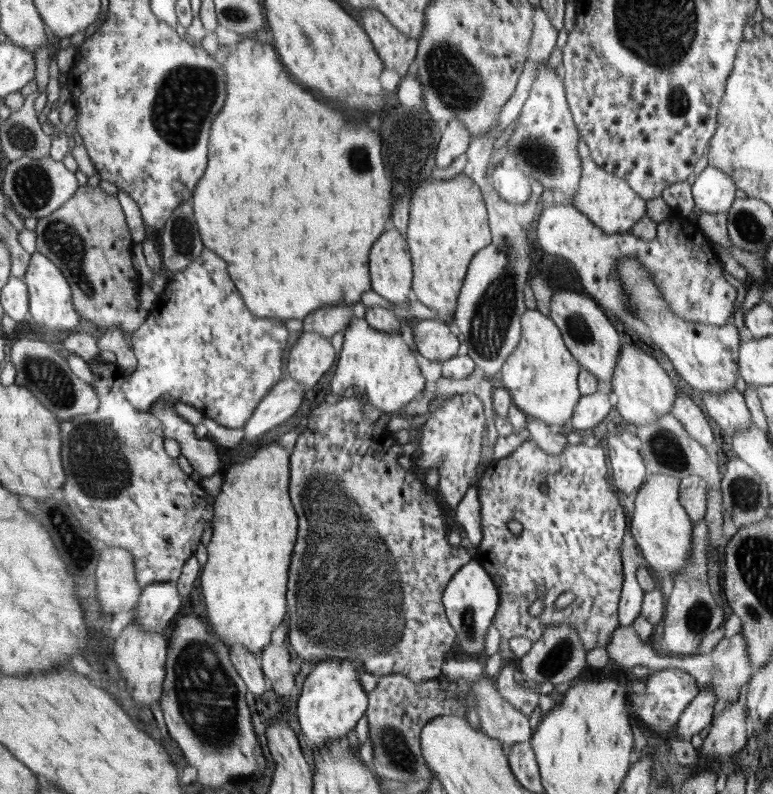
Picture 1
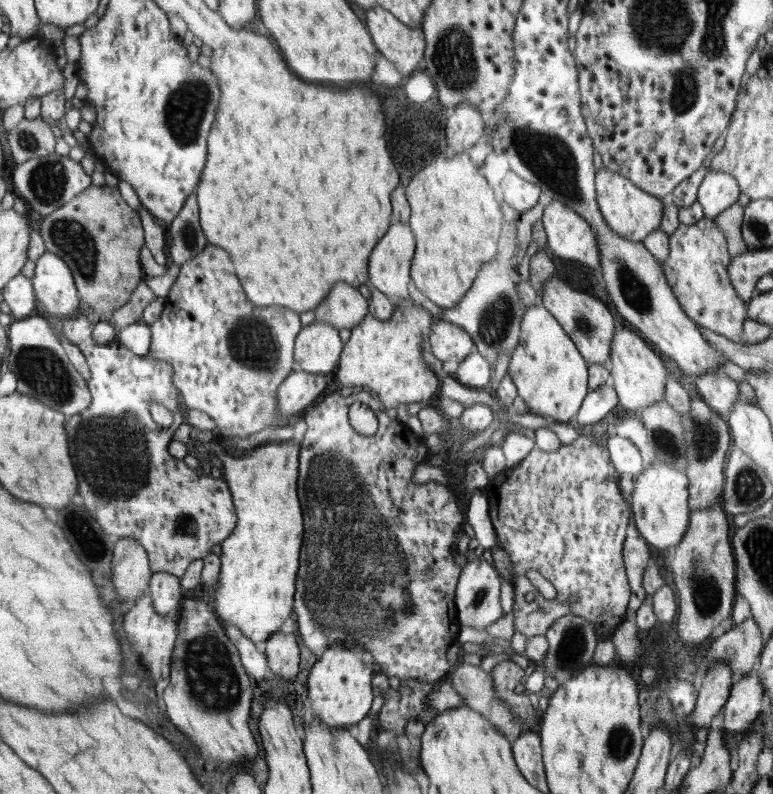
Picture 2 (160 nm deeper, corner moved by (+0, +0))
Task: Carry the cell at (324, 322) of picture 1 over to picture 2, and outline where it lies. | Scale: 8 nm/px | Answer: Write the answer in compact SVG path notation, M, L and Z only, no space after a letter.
M336 284L330 294L314 310L315 320L341 328L354 328L366 317L369 301L356 287L349 284Z

